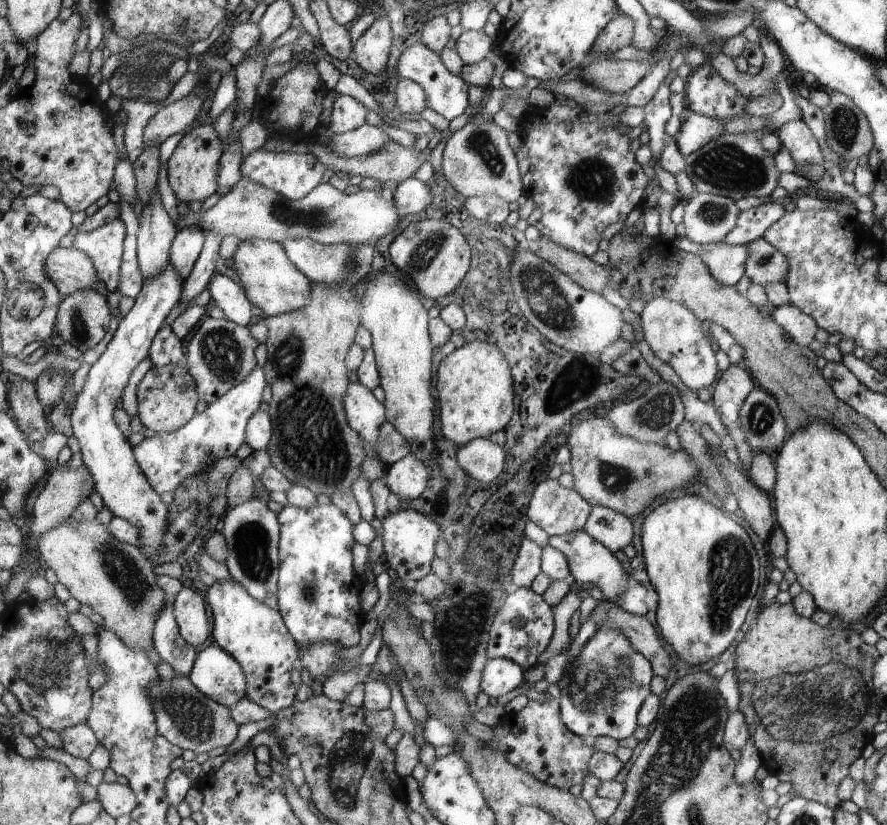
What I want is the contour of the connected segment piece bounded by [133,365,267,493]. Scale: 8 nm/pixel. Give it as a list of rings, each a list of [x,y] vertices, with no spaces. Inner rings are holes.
[[[259,365],[253,372],[217,401],[210,403],[181,429],[173,433],[156,433],[133,448],[145,477],[158,493],[172,492],[189,476],[196,474],[214,459],[231,457],[245,443],[248,419],[260,408],[266,388],[265,372]]]

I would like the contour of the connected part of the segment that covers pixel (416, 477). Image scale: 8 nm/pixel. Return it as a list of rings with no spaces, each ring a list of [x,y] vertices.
[[[408,453],[400,461],[388,466],[383,481],[392,494],[401,498],[400,502],[404,506],[412,503],[414,499],[421,498],[430,475],[430,468],[412,453]]]

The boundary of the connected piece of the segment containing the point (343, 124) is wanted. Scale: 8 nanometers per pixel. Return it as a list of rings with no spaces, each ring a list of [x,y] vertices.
[[[338,95],[333,103],[329,126],[334,135],[360,129],[365,124],[367,108],[355,98]]]

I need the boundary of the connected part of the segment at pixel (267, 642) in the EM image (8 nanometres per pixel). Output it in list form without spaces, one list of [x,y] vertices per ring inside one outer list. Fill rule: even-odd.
[[[216,581],[206,592],[206,598],[210,610],[213,610],[215,643],[234,654],[234,658],[238,658],[238,662],[246,666],[250,690],[245,690],[245,696],[271,714],[292,706],[296,690],[302,682],[302,666],[298,654],[299,646],[289,633],[282,615],[265,603],[258,602],[258,599],[236,581]]]

